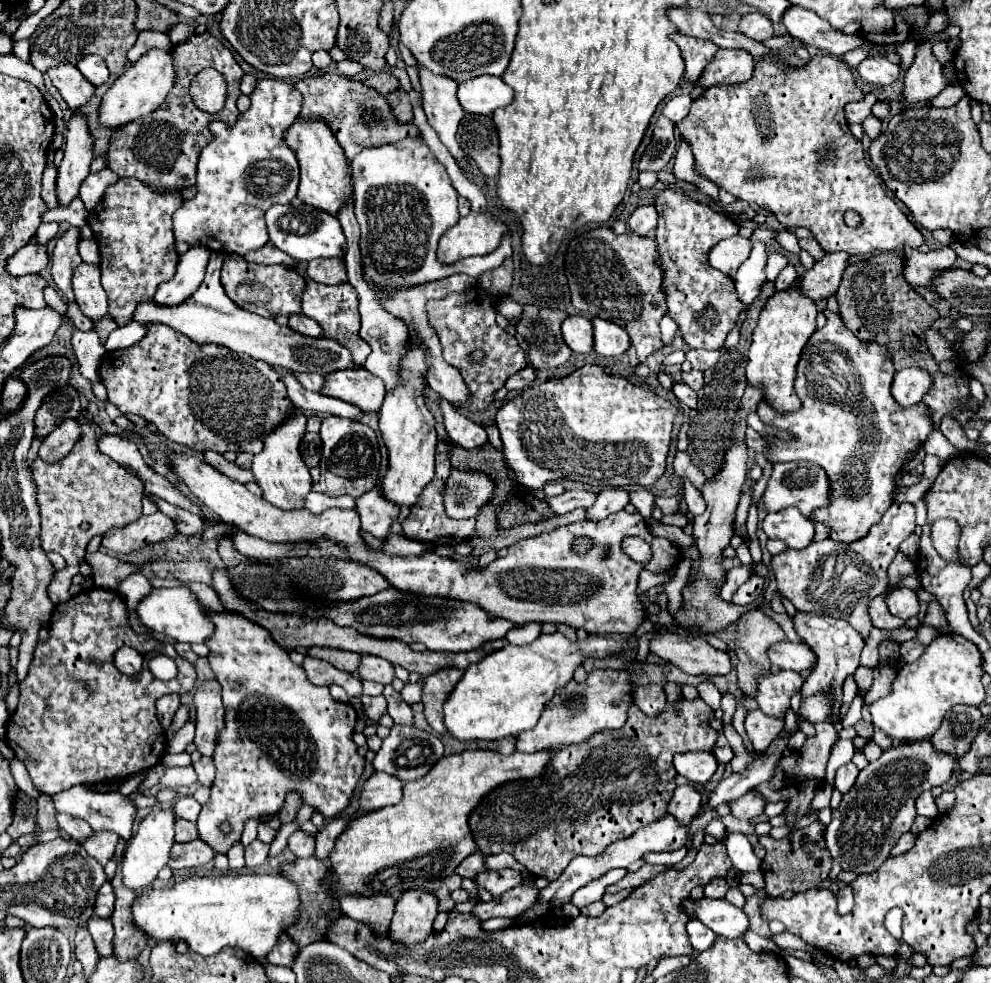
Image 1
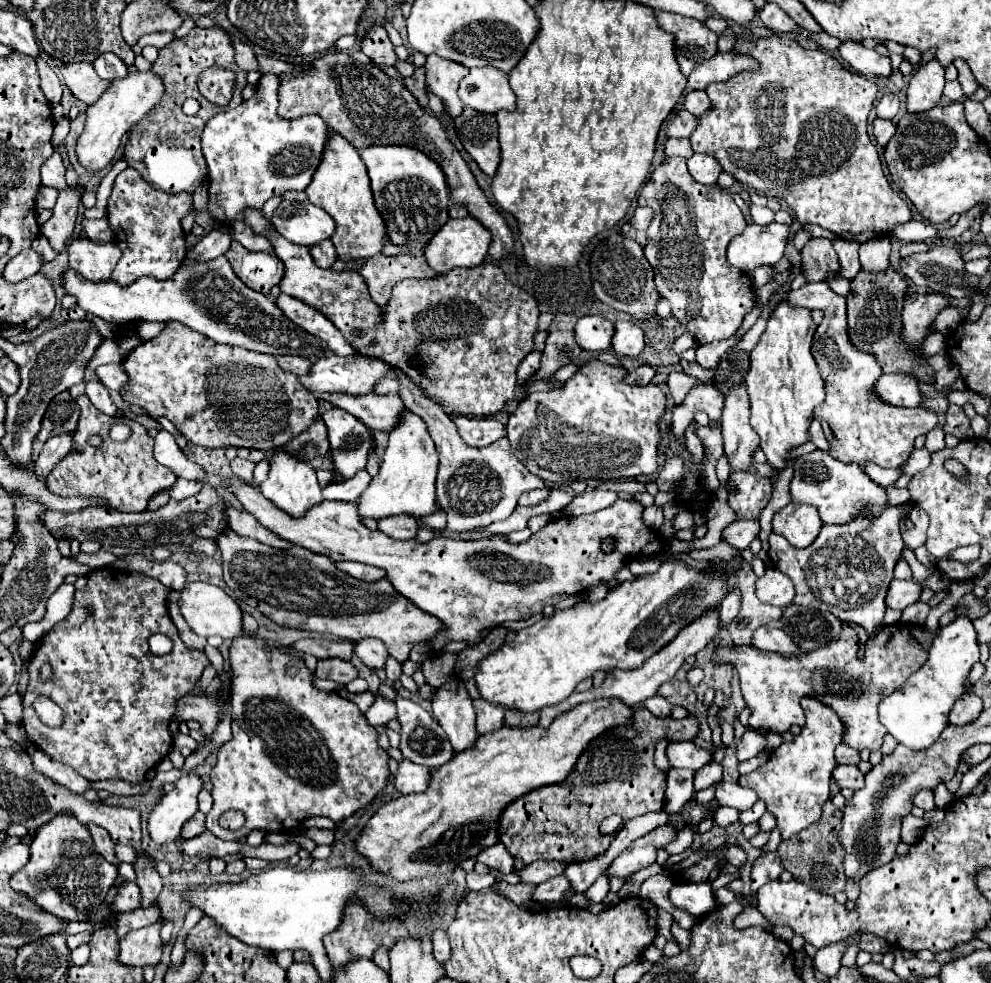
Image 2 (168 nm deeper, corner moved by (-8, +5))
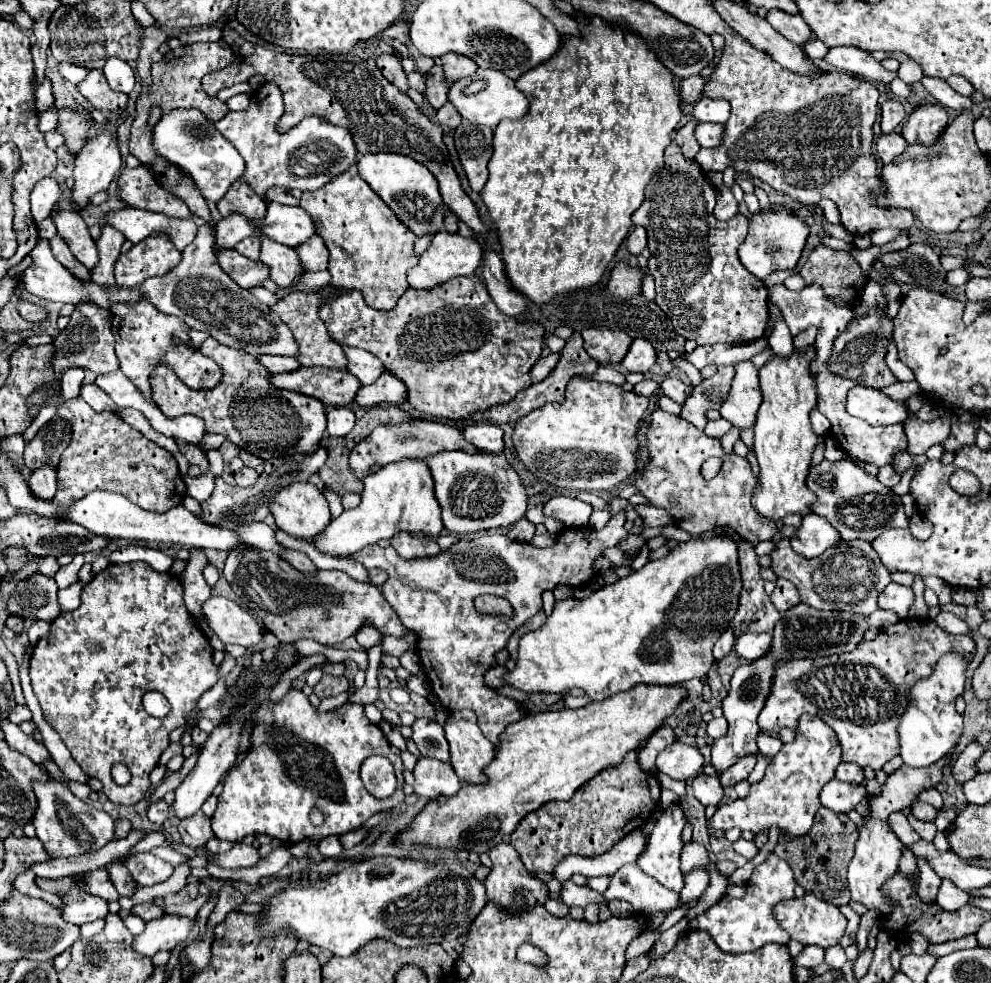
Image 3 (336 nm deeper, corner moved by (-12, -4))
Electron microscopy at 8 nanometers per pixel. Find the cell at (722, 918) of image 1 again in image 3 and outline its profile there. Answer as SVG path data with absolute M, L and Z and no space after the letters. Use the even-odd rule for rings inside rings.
M636 863L624 865L616 875L610 879L610 887L604 893L606 903L612 899L624 899L632 903L636 913L648 915L658 911L672 911L682 907L682 899L678 893L658 885L652 877L642 873Z

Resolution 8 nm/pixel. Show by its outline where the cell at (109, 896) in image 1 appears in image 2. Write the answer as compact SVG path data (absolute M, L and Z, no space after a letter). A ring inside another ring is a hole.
M124 882L118 888L118 894L114 902L110 904L110 908L116 912L130 912L130 910L140 908L140 904L142 904L142 896L140 896L140 888L136 886L136 882Z

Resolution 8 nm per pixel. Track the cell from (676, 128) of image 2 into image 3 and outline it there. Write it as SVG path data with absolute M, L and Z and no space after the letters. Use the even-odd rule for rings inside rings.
M696 123L696 141L700 147L716 147L722 141L722 131L720 123Z

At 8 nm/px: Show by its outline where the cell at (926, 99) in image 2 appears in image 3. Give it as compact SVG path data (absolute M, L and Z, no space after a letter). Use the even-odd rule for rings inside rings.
M920 105L914 109L914 113L908 117L908 121L902 127L904 139L912 143L924 143L932 145L938 135L942 133L944 125L950 121L948 113L940 105Z

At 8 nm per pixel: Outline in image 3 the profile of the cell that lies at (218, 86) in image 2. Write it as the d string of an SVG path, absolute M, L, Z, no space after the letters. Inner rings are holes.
M256 45L256 53L252 57L236 55L234 63L218 73L208 73L202 79L202 89L208 95L216 95L222 87L230 87L234 83L248 81L254 73L266 75L268 81L276 83L282 91L286 111L278 119L276 129L280 133L290 131L304 117L316 115L324 117L332 125L340 125L352 133L354 145L360 155L366 153L400 153L416 159L438 179L440 193L444 203L458 215L462 223L466 223L476 235L488 237L488 227L480 219L480 213L472 199L460 185L458 173L450 161L450 153L442 141L442 127L432 123L422 109L400 89L396 89L384 75L368 65L358 55L282 55L262 45Z

